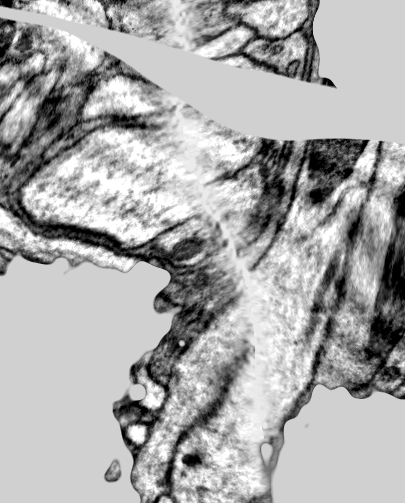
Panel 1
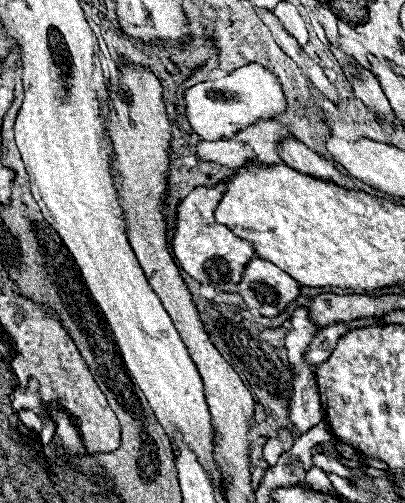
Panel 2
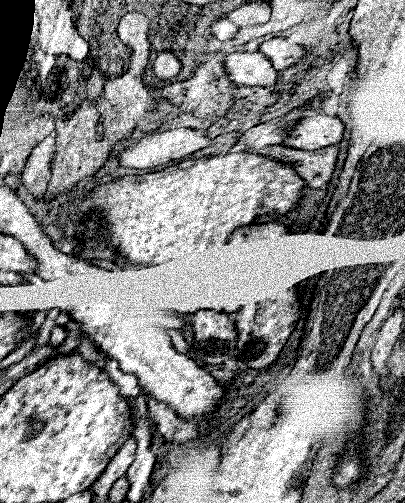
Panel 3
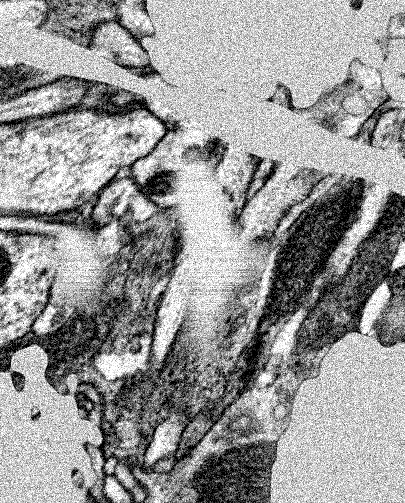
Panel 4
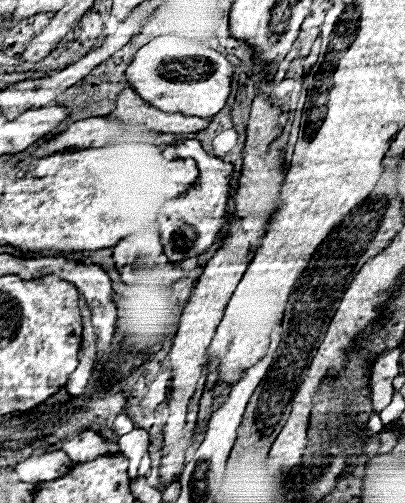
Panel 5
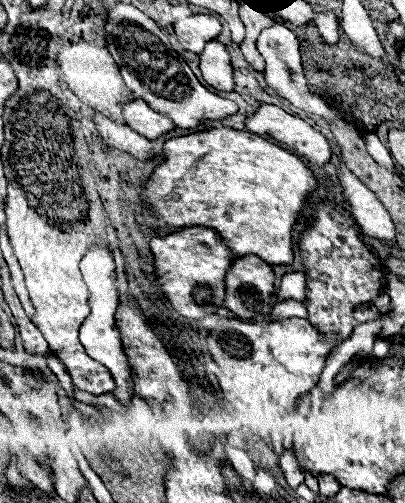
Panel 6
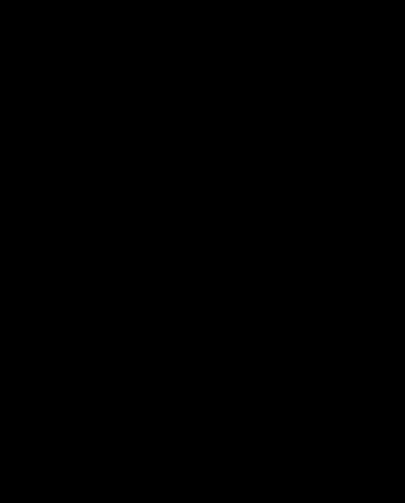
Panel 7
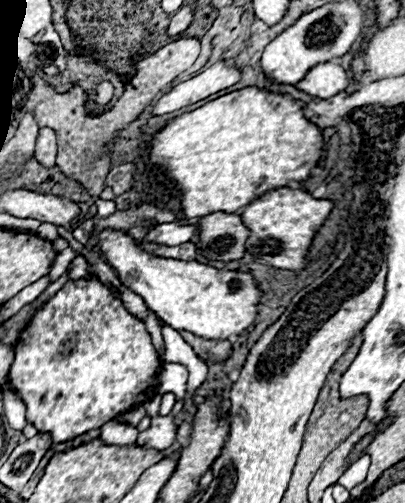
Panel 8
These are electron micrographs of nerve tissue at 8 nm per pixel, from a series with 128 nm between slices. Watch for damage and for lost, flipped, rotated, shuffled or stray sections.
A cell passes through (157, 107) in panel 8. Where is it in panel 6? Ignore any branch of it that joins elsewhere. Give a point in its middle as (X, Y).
(287, 130)

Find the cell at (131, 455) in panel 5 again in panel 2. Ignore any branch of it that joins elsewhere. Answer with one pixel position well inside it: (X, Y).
(283, 440)

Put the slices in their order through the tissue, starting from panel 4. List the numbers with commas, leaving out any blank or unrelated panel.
4, 5, 2, 1, 3, 8, 6

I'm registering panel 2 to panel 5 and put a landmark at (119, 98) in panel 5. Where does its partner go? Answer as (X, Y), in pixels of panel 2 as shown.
(308, 132)

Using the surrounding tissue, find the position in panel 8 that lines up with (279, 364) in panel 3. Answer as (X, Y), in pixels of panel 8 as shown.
(294, 260)

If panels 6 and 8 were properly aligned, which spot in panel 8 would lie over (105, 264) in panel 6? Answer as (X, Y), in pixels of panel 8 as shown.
(393, 230)

